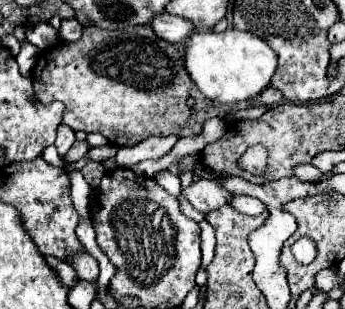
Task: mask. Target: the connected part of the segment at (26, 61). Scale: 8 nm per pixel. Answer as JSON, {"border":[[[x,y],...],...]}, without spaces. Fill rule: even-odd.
{"border":[[[28,40],[20,42],[20,54],[16,56],[16,62],[18,62],[22,74],[32,74],[32,68],[36,64],[38,54],[40,54],[40,50],[36,46],[32,46]]]}

